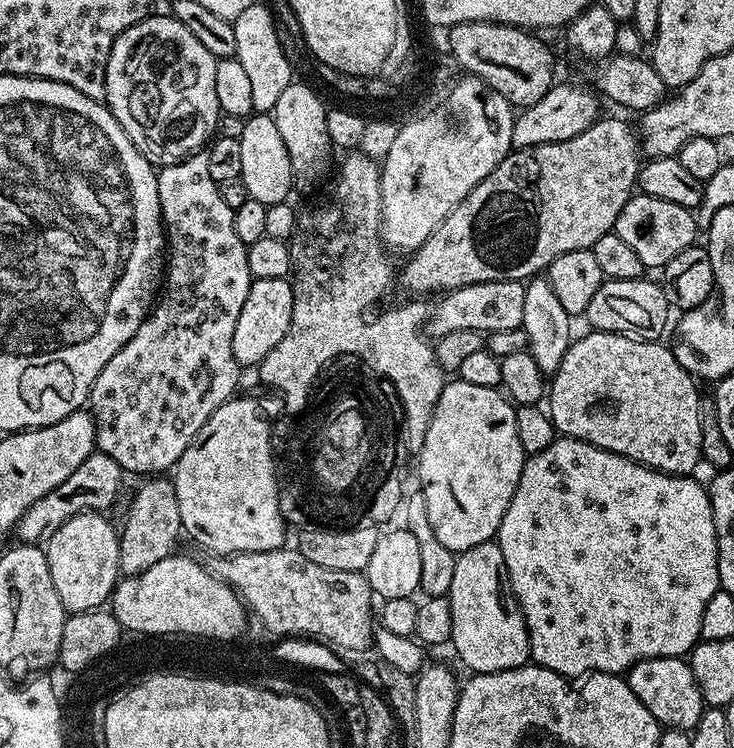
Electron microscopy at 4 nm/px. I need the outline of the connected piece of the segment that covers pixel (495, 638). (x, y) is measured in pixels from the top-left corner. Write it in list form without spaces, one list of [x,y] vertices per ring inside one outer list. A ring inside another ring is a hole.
[[[499,543],[470,546],[454,562],[454,578],[447,594],[452,615],[450,648],[472,674],[501,672],[529,663],[532,651],[528,627],[508,581],[508,567]]]

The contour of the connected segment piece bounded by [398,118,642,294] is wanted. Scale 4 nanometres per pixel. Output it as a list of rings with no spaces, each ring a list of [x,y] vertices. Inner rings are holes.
[[[601,118],[595,124],[591,124],[586,130],[582,130],[582,134],[578,134],[566,142],[550,142],[549,144],[534,146],[533,148],[517,148],[509,152],[508,156],[489,176],[482,178],[482,182],[478,182],[478,186],[474,186],[474,190],[470,190],[470,194],[466,194],[466,198],[462,198],[462,202],[458,202],[458,206],[454,206],[454,210],[450,210],[448,217],[434,230],[434,234],[430,234],[430,238],[426,238],[426,242],[421,248],[417,248],[415,252],[407,257],[408,265],[401,272],[399,269],[398,284],[401,284],[408,292],[436,292],[435,294],[443,294],[445,292],[453,292],[455,288],[470,286],[478,282],[498,282],[499,280],[527,281],[529,278],[547,270],[550,262],[554,262],[554,258],[558,258],[562,254],[570,254],[570,250],[591,248],[594,242],[598,242],[598,238],[602,238],[602,234],[613,231],[616,227],[618,214],[622,214],[622,206],[626,206],[626,202],[634,195],[641,167],[642,145],[637,133],[634,131],[633,125],[631,128],[624,120]]]

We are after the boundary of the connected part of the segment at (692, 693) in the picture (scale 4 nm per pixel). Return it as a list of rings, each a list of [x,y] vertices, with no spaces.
[[[678,656],[646,658],[628,669],[626,679],[638,702],[642,702],[642,706],[646,706],[664,728],[695,729],[704,714],[706,705],[687,659]]]

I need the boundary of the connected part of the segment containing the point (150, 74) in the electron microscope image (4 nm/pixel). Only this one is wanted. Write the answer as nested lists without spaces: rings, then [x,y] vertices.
[[[149,14],[145,20],[138,22],[134,26],[130,26],[121,36],[116,38],[114,46],[110,50],[110,58],[106,62],[106,94],[104,95],[103,103],[107,104],[108,109],[112,111],[114,118],[122,126],[124,133],[130,138],[130,142],[134,142],[136,149],[153,166],[177,164],[187,159],[192,153],[201,151],[209,143],[213,133],[217,131],[217,129],[215,130],[216,123],[222,120],[222,113],[218,106],[218,94],[214,90],[216,62],[217,57],[212,56],[210,50],[206,50],[206,46],[202,46],[202,42],[198,42],[198,38],[194,38],[194,34],[190,34],[190,30],[186,30],[186,26],[182,26],[182,22],[178,22],[176,17],[171,14],[165,14],[165,16]]]

